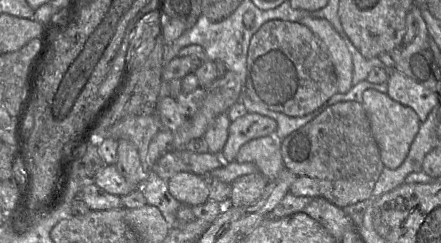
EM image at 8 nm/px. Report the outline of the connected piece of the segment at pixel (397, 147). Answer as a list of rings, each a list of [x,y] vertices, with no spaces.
[[[365,90],[362,106],[370,121],[372,134],[378,144],[381,160],[386,168],[398,168],[408,155],[410,146],[415,139],[421,121],[416,112],[391,99],[387,94],[377,90]]]

